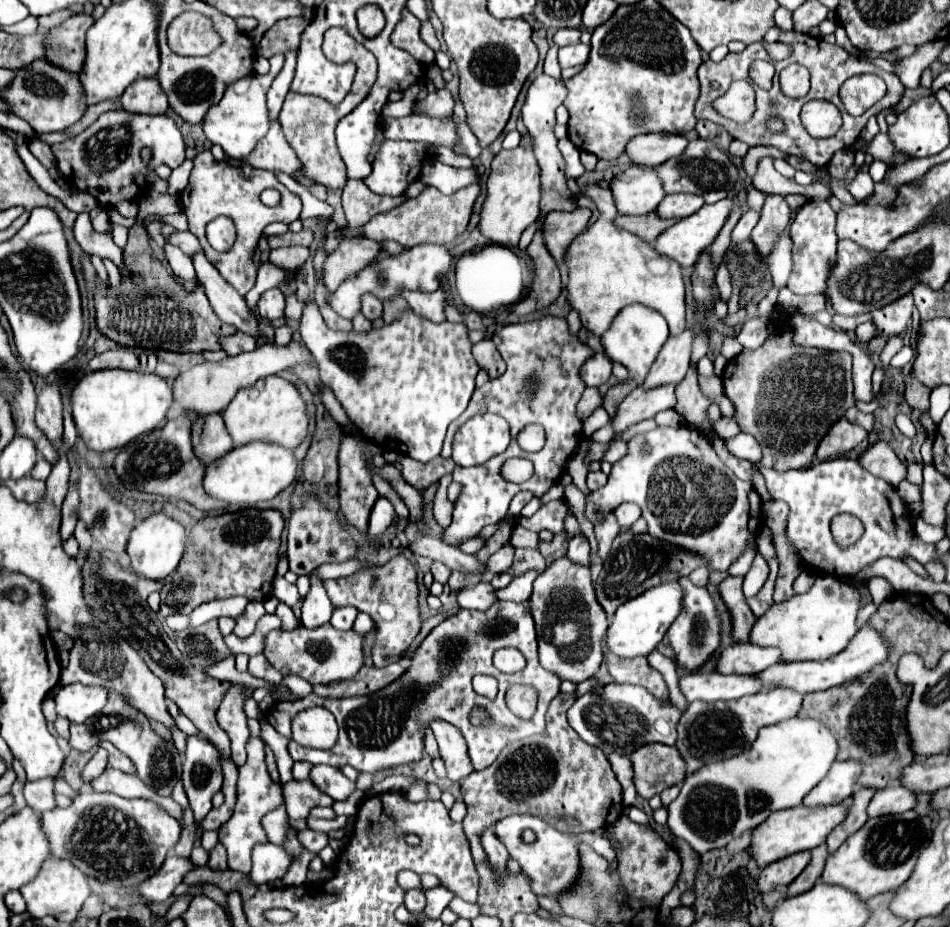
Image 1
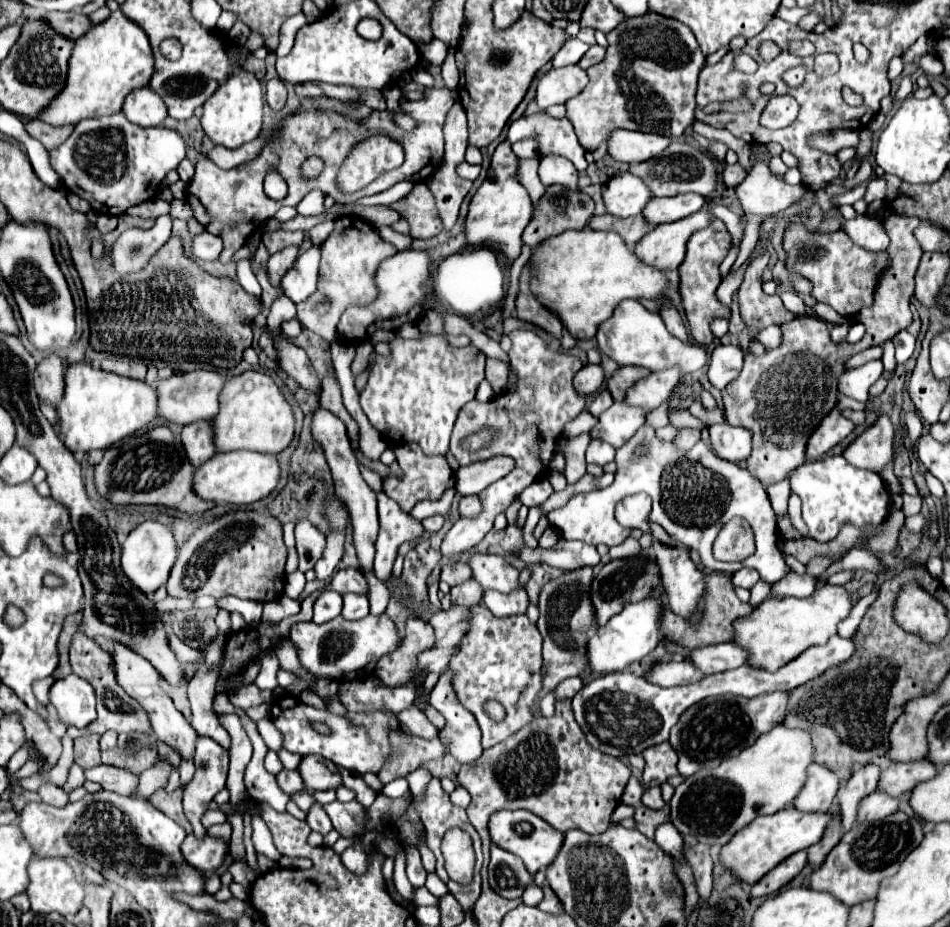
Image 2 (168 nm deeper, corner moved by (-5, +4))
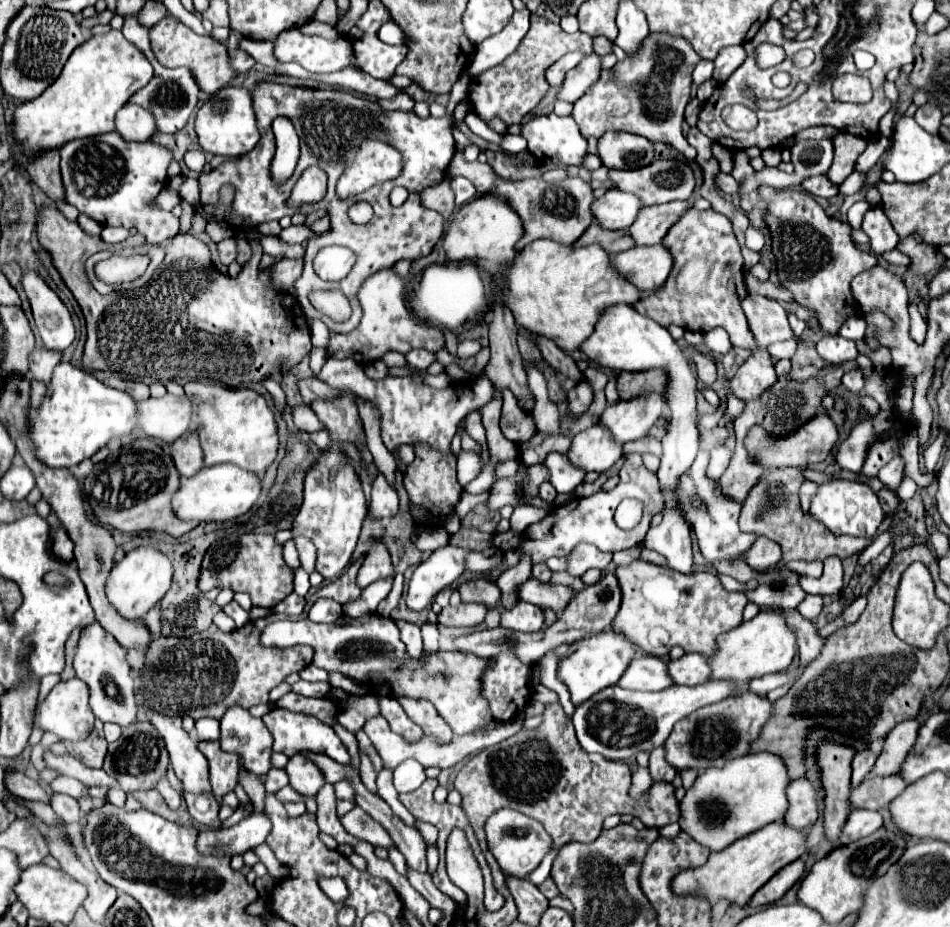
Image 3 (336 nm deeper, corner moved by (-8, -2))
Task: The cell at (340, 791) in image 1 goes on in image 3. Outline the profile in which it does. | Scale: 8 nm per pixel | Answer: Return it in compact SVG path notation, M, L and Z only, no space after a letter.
M300 754L290 756L284 770L288 774L290 786L302 796L316 796L320 786L324 786L324 778L322 778L320 770L316 766L312 766L312 762L308 762L308 758L304 758Z

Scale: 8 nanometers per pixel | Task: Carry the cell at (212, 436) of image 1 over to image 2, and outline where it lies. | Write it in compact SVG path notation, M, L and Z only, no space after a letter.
M199 420L193 424L183 426L181 440L185 446L185 452L189 456L189 462L199 468L205 460L217 454L217 446L213 440L213 422L211 420Z

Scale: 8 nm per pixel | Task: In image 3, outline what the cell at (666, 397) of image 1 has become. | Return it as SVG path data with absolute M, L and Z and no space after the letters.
M592 426L584 432L578 432L572 438L572 444L566 452L572 466L582 468L584 472L606 472L622 458L622 446L612 442L608 430Z

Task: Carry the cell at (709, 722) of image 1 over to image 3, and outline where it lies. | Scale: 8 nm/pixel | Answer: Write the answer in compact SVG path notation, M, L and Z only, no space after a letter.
M750 692L704 706L674 726L672 734L664 742L666 760L676 770L686 770L686 768L704 770L710 766L720 768L728 760L748 754L750 742L758 738L770 714L772 714L772 704L766 700L766 696L758 696Z

